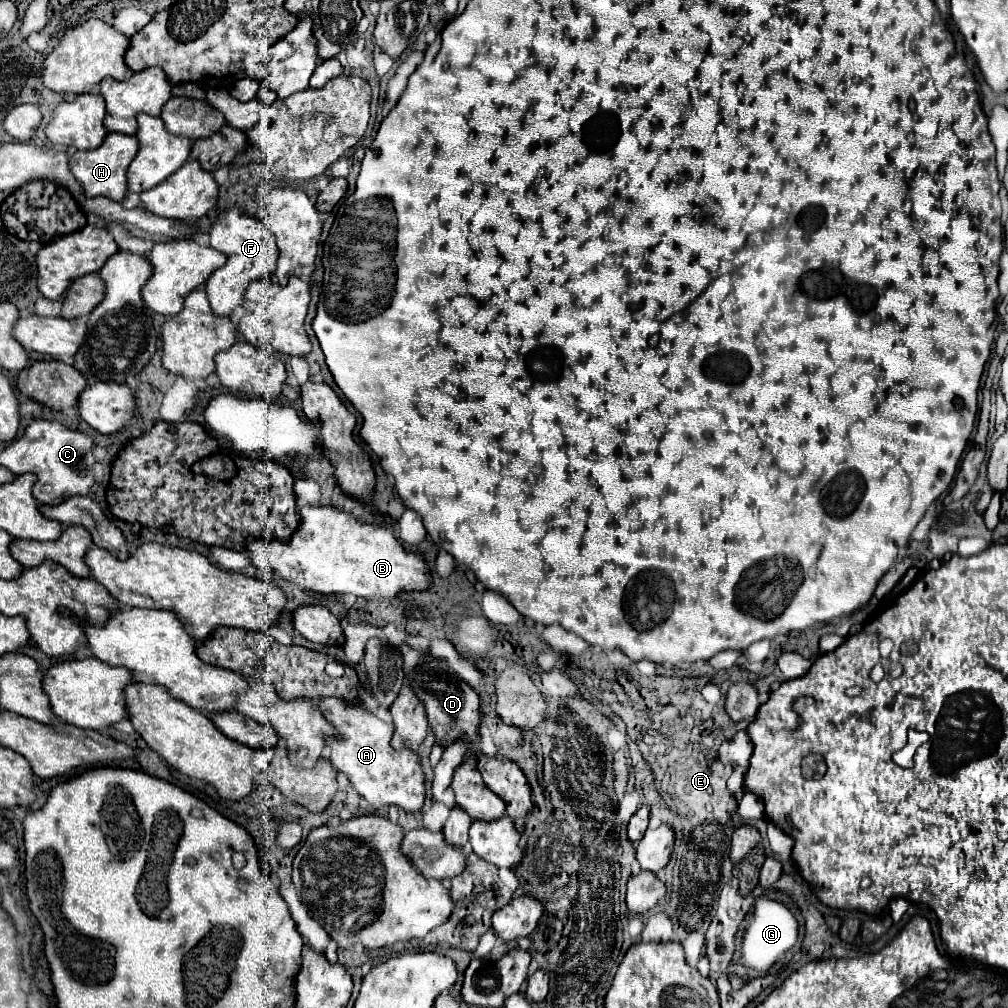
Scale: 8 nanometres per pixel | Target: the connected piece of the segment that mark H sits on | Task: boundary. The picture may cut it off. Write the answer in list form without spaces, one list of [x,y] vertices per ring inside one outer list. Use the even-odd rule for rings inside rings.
[[[108,134],[102,142],[100,148],[96,150],[78,150],[70,158],[70,170],[74,178],[82,184],[84,194],[94,198],[94,196],[106,196],[110,200],[122,200],[128,192],[126,184],[126,170],[130,162],[134,160],[138,152],[138,140],[136,136],[126,136],[126,134]]]

